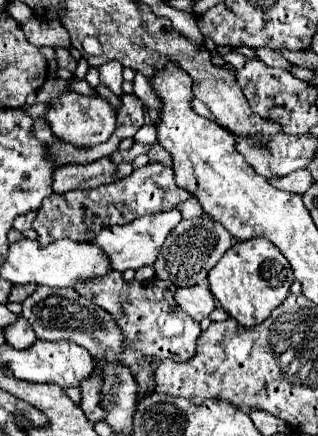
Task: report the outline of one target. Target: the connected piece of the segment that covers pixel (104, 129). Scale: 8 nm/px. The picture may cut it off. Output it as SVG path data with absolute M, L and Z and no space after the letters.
M63 92L61 96L53 98L49 102L49 108L45 112L45 122L49 124L51 132L61 138L67 144L73 144L75 148L91 148L95 144L103 144L113 134L113 122L115 122L115 110L113 106L101 98L101 96L83 96L77 92Z

